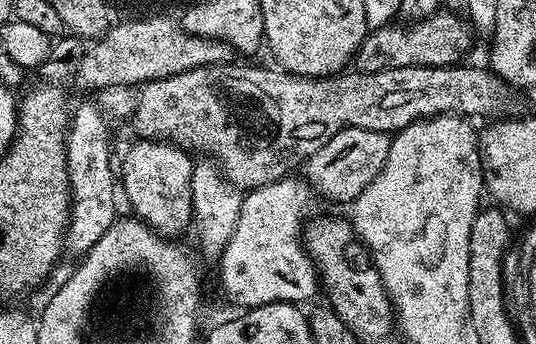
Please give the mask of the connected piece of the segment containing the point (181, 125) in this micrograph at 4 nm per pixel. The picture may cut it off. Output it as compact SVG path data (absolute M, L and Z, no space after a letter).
M234 65L201 66L176 76L145 83L138 90L138 103L132 123L139 139L171 142L191 155L209 156L227 182L246 192L279 182L291 172L297 171L332 136L350 126L397 132L422 118L433 118L440 114L496 116L499 115L496 113L508 109L512 104L509 84L485 65L409 66L381 70L375 74L339 72L328 78L301 78L281 68L264 70L260 66Z

